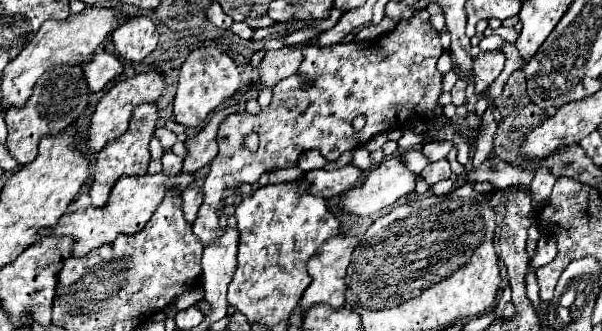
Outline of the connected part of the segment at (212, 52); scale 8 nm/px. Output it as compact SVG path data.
M198 48L194 50L184 66L180 68L178 92L174 98L174 118L178 124L184 126L198 126L206 120L210 112L214 112L224 100L232 98L240 88L240 72L234 60L220 52L218 48Z

